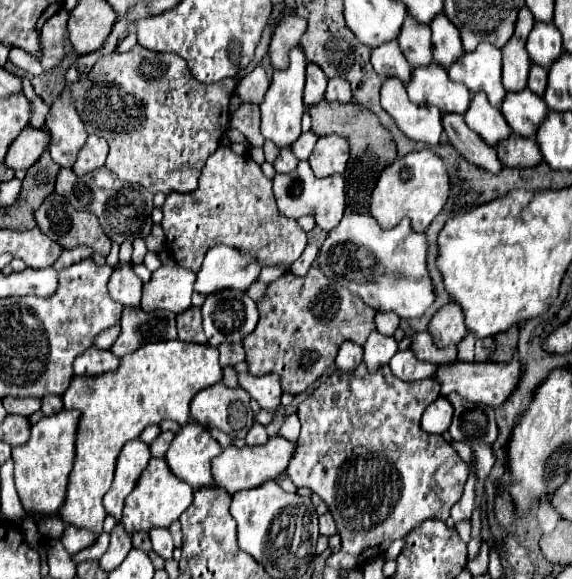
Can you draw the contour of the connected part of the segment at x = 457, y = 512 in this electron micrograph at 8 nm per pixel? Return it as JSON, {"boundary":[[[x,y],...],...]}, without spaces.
{"boundary":[[[472,453],[472,467],[469,472],[468,481],[466,481],[464,495],[458,501],[458,505],[452,507],[452,519],[454,519],[454,523],[458,523],[462,519],[472,519],[472,511],[474,511],[474,503],[476,501],[476,482],[476,459]]]}

